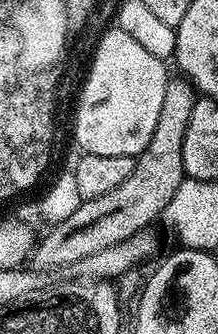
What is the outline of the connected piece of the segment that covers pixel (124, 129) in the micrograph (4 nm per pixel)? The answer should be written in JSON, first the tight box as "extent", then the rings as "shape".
{"extent":[75,28,169,158],"shape":[[[117,28],[108,29],[98,42],[75,110],[75,142],[83,154],[135,158],[153,140],[169,73],[163,67],[164,59],[145,52],[133,36]]]}

